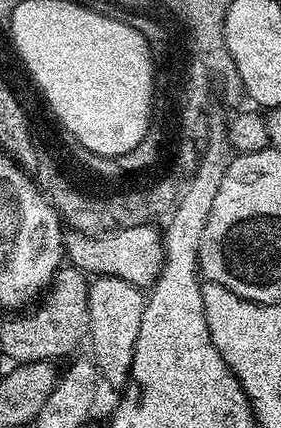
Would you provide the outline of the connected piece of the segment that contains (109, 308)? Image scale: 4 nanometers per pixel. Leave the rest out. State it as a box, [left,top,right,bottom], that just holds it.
[89,276,145,386]

